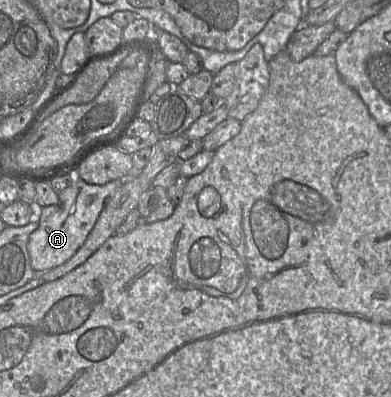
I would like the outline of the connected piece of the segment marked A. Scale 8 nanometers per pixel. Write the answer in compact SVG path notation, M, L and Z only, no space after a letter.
M78 179L58 194L57 204L36 208L39 225L30 235L27 246L31 265L36 273L58 267L74 256L86 241L105 203L121 185L121 180L111 181L105 185L95 185Z

